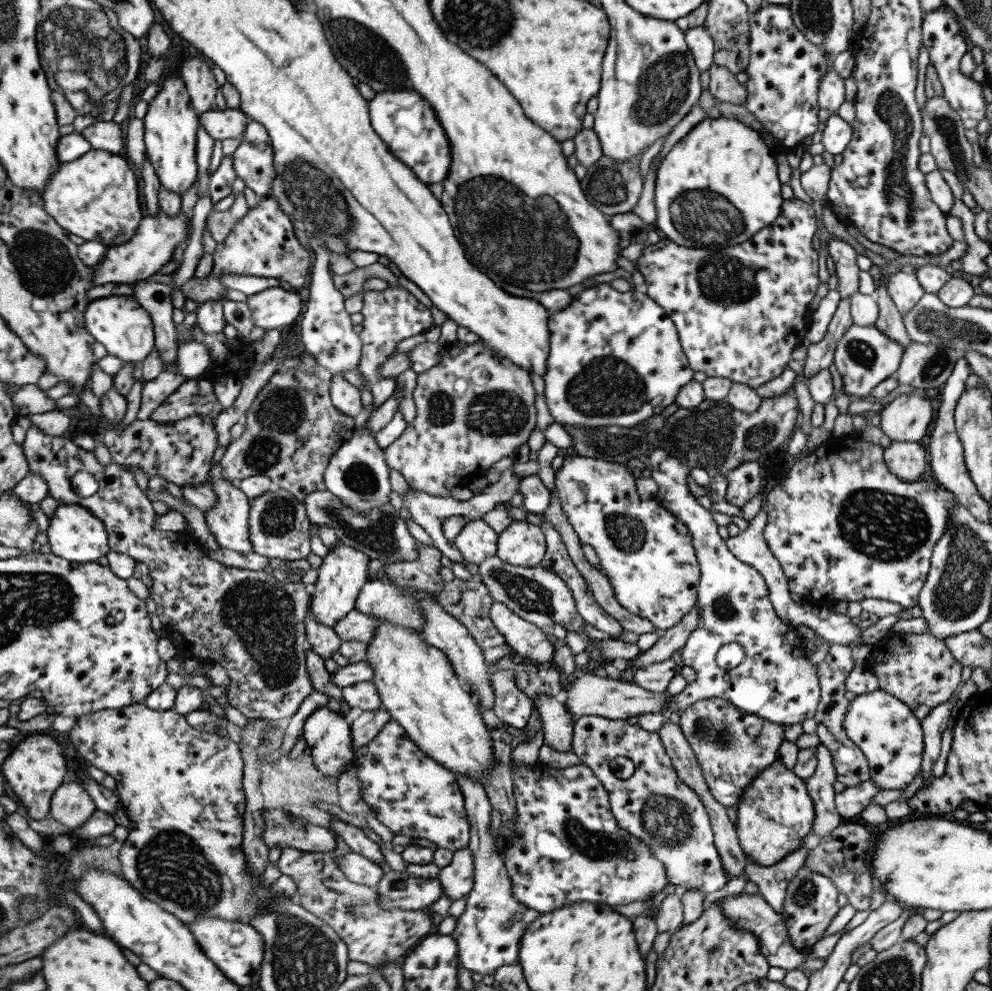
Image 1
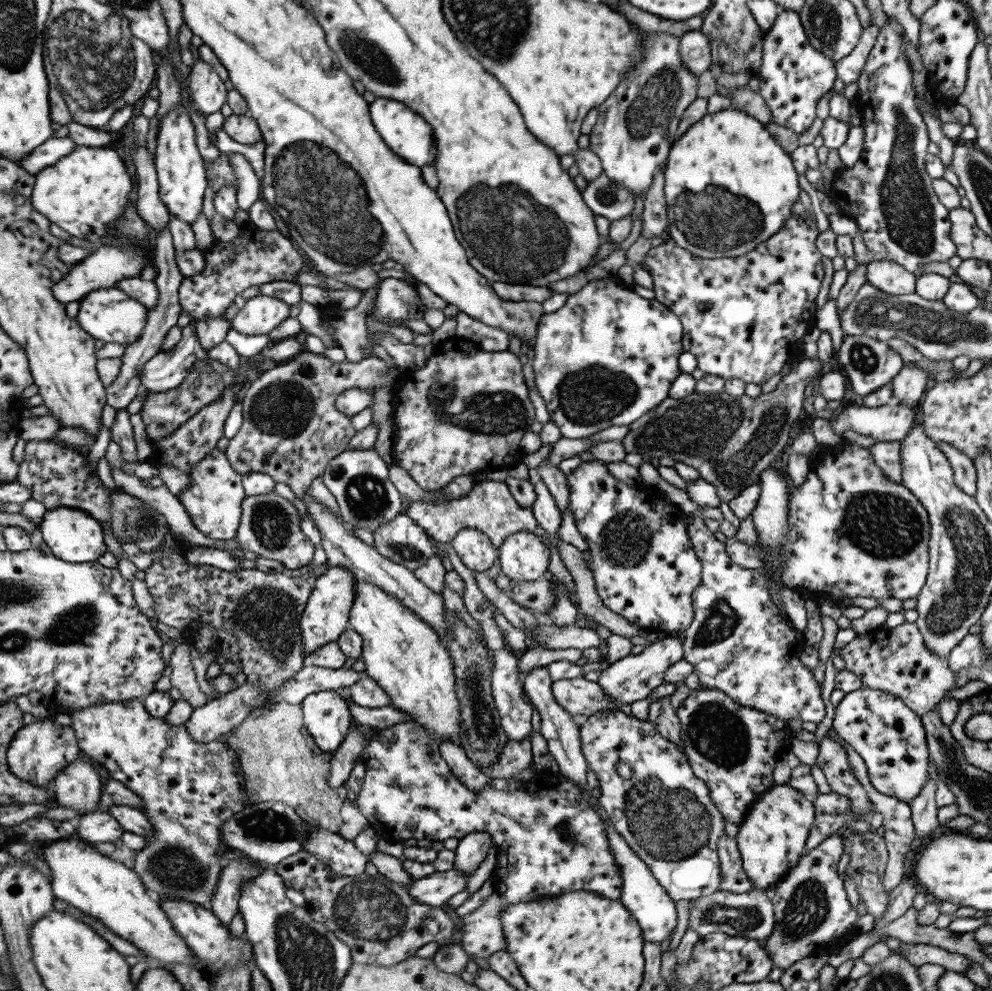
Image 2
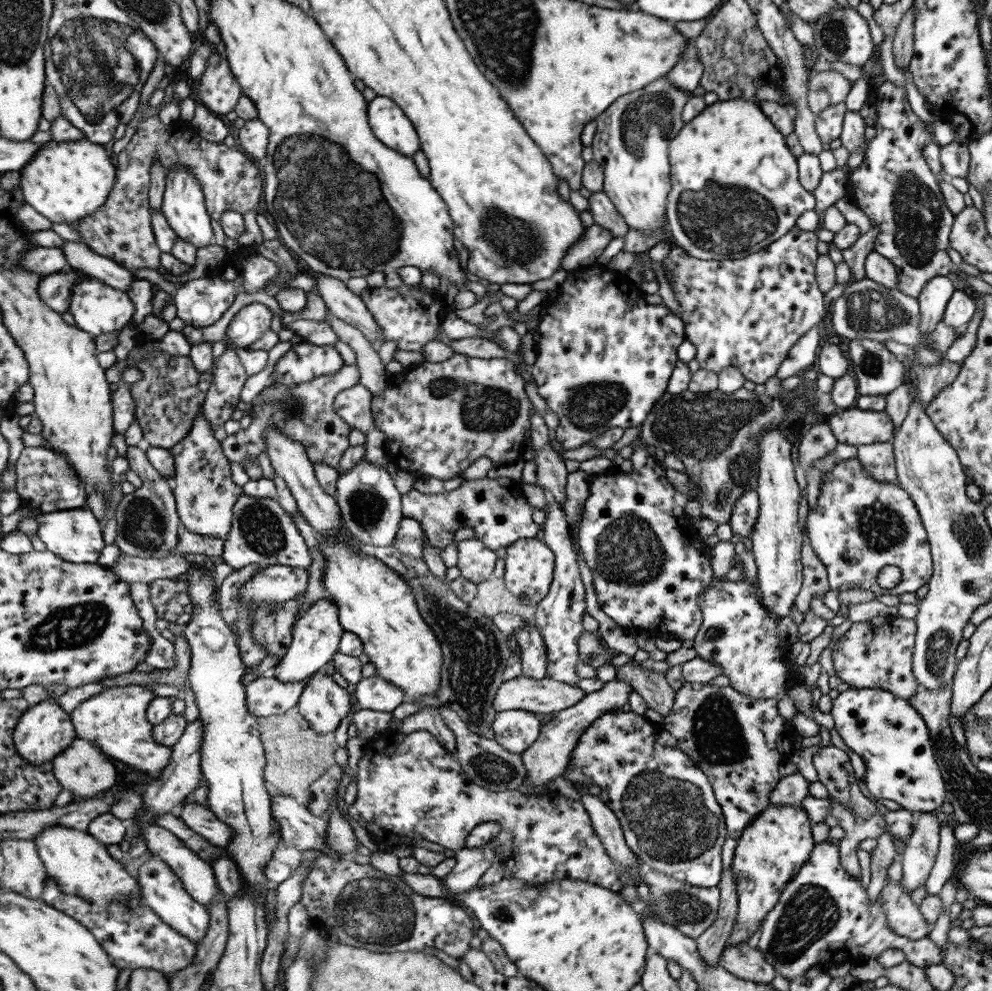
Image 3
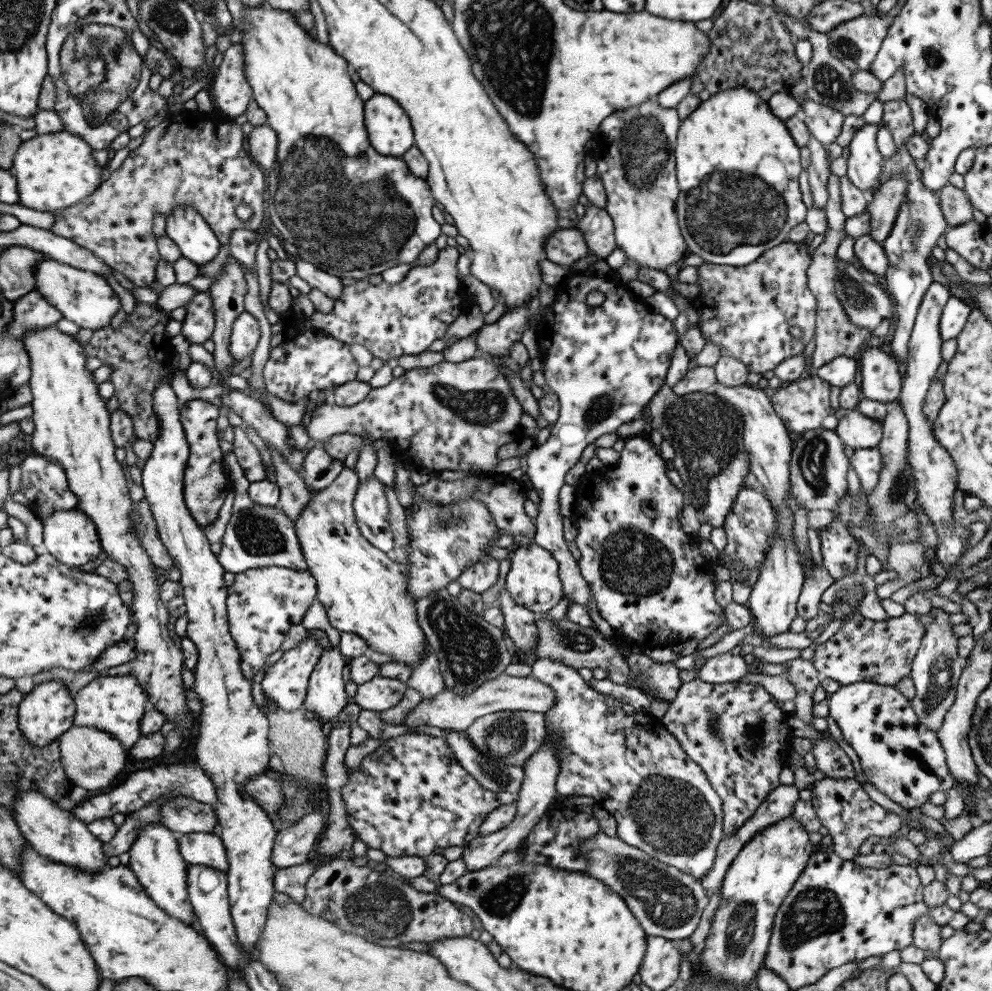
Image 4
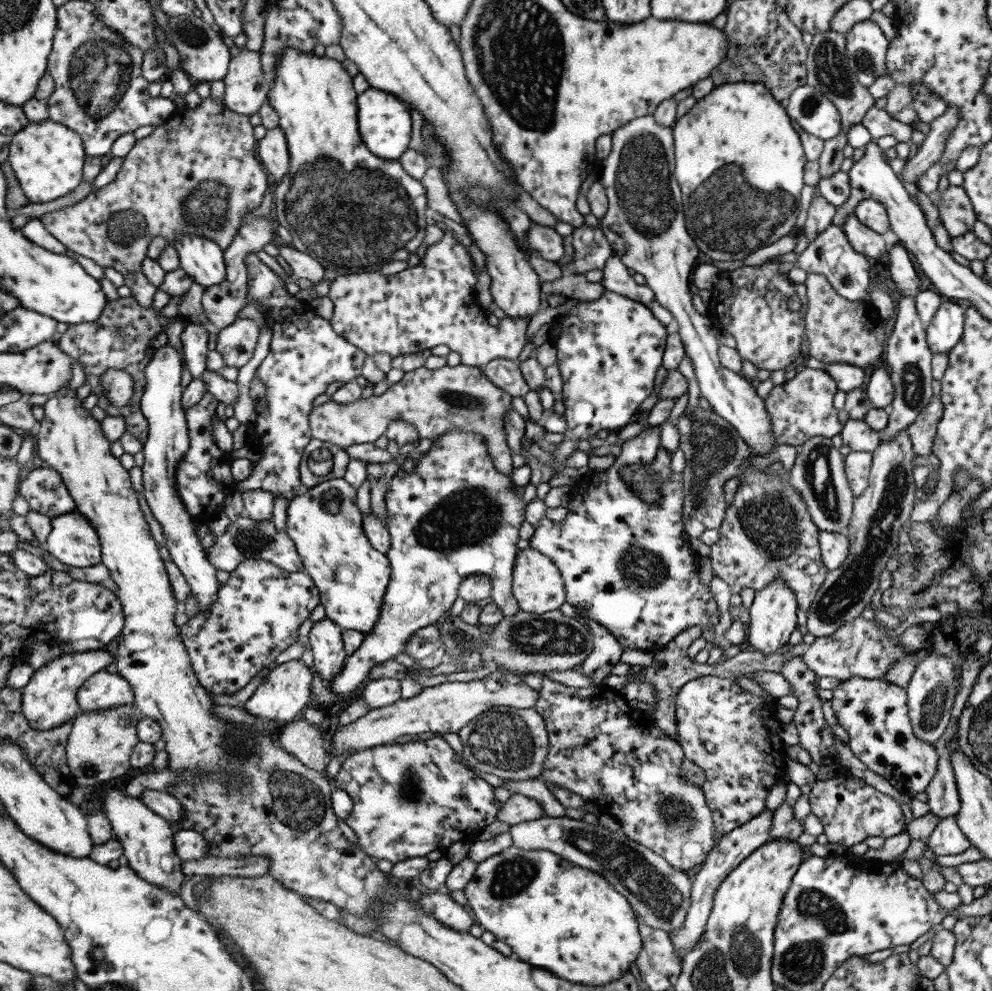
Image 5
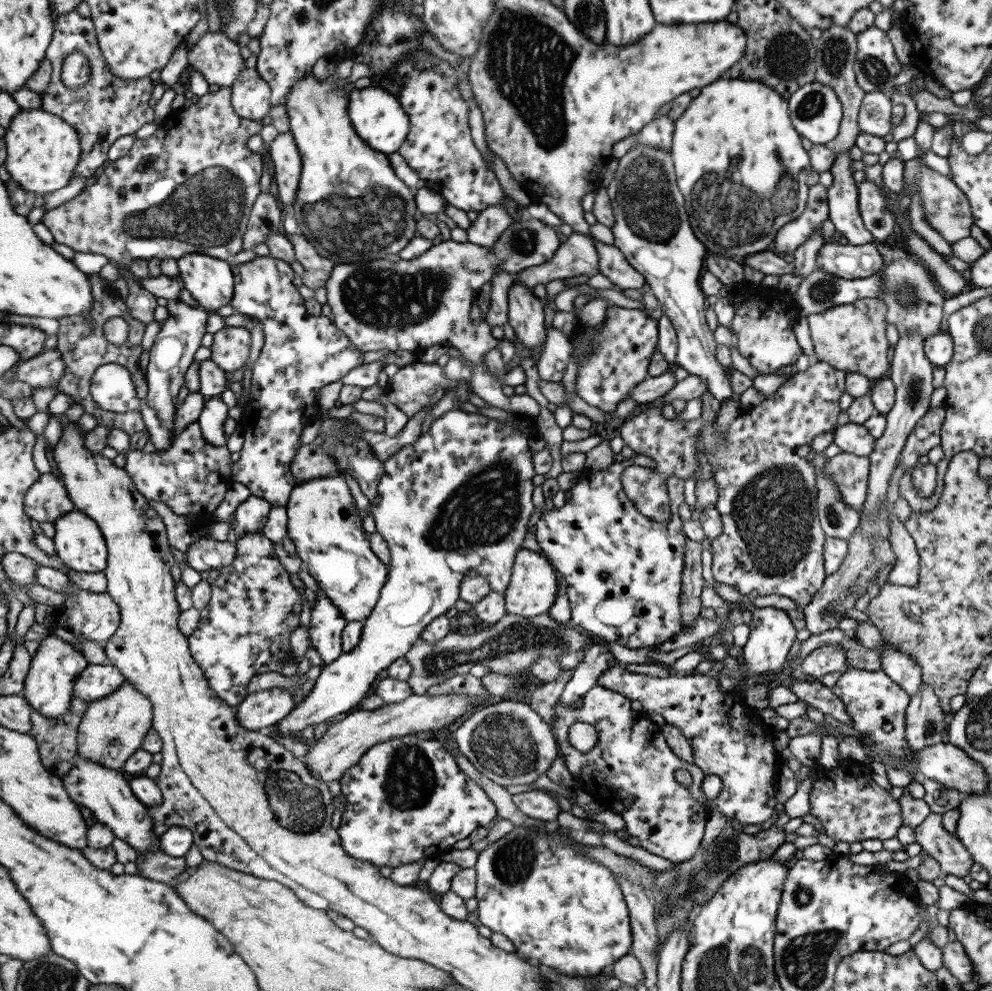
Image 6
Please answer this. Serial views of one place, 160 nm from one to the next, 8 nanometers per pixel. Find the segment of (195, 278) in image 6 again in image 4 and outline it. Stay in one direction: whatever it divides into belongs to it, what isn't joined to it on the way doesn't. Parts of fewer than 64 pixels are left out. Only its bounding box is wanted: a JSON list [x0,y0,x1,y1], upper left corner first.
[166,205,220,266]

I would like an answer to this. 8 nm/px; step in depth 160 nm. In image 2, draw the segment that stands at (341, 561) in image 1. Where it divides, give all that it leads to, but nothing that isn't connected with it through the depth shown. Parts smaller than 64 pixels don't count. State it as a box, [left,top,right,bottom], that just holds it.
[299,566,354,658]

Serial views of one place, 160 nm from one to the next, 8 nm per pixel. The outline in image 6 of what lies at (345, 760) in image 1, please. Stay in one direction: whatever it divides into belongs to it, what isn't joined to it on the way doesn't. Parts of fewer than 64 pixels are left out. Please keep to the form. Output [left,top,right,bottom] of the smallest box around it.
[308,594,345,665]

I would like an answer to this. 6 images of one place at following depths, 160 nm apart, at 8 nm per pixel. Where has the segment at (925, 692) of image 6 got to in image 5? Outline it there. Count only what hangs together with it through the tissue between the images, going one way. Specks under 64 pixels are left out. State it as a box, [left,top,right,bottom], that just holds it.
[904,652,957,743]

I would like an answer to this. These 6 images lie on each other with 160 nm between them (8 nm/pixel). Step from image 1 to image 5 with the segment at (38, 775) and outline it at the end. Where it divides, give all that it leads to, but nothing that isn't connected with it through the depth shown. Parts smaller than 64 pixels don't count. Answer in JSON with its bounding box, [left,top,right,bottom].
[22,649,117,731]

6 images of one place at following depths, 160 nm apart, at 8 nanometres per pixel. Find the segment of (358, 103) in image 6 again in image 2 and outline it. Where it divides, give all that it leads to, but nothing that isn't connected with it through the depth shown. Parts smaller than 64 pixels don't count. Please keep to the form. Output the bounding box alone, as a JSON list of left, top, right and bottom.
[368,97,436,170]

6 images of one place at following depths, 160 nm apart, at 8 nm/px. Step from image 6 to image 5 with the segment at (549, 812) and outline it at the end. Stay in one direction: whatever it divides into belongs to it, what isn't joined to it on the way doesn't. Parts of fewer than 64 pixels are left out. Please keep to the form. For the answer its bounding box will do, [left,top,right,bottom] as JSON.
[496,793,545,826]

